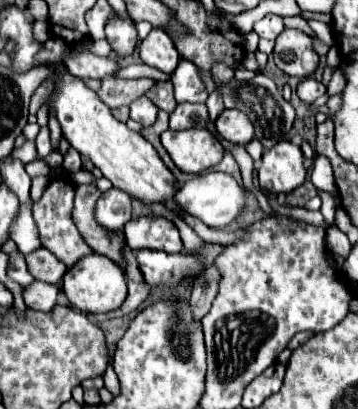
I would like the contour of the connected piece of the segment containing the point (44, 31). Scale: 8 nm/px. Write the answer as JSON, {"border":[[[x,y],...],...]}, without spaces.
{"border":[[[34,21],[33,34],[36,40],[45,43],[52,36],[52,28],[48,21]]]}

